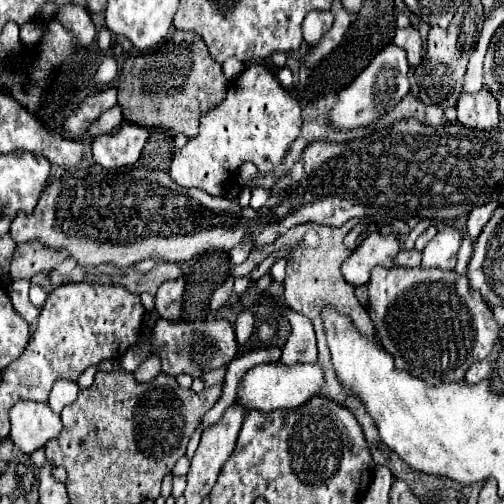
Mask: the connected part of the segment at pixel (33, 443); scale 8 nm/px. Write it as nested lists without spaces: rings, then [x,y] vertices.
[[[18,402],[10,408],[10,440],[24,452],[32,454],[62,430],[60,416],[42,402]]]

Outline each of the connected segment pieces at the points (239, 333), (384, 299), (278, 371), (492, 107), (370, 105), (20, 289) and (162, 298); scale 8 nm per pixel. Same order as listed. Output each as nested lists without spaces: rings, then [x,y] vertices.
[[[242,312],[238,316],[234,328],[236,328],[236,340],[238,340],[238,344],[244,344],[252,336],[252,332],[254,332],[254,316],[250,312]]]
[[[376,266],[370,278],[370,304],[368,312],[376,326],[376,336],[382,348],[394,356],[396,368],[424,380],[428,386],[438,386],[444,382],[464,380],[466,370],[472,362],[484,360],[502,330],[494,320],[490,306],[480,292],[474,292],[466,276],[456,272],[446,272],[440,268],[384,268]]]
[[[268,362],[258,364],[246,372],[240,388],[238,388],[238,402],[246,410],[260,410],[260,412],[274,412],[280,408],[296,408],[310,400],[312,396],[320,394],[324,386],[324,370],[318,362],[314,364],[292,364],[286,366],[282,362]]]
[[[482,88],[476,94],[462,94],[456,110],[458,110],[458,122],[466,128],[476,128],[476,130],[498,128],[500,122],[498,104],[496,98],[486,88]]]
[[[390,44],[374,56],[374,60],[356,76],[352,84],[348,84],[336,94],[336,102],[328,110],[328,124],[336,130],[354,130],[370,126],[376,122],[376,118],[382,118],[386,112],[390,112],[406,96],[408,90],[410,86],[408,86],[406,52]]]
[[[16,280],[10,284],[8,288],[8,294],[12,298],[12,304],[14,308],[26,318],[26,322],[30,326],[36,324],[38,316],[40,316],[40,308],[36,308],[30,300],[28,300],[28,288],[30,288],[30,282],[28,280]]]
[[[168,280],[156,292],[156,312],[166,320],[178,320],[182,312],[184,280]]]

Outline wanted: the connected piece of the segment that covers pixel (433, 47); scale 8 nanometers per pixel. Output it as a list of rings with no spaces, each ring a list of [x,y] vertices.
[[[454,18],[446,30],[436,26],[430,28],[428,40],[426,40],[426,52],[422,56],[420,66],[414,72],[416,82],[420,86],[420,100],[424,100],[424,104],[438,104],[442,108],[454,106],[456,96],[462,90],[466,64],[472,50],[476,48],[482,24],[484,24],[484,18]]]

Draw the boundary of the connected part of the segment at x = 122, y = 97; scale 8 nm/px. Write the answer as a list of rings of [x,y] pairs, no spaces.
[[[176,30],[160,48],[156,46],[140,56],[124,60],[118,82],[118,104],[122,106],[124,118],[134,124],[184,132],[192,138],[198,130],[200,114],[220,104],[226,90],[228,80],[208,54],[204,40],[196,32]]]

